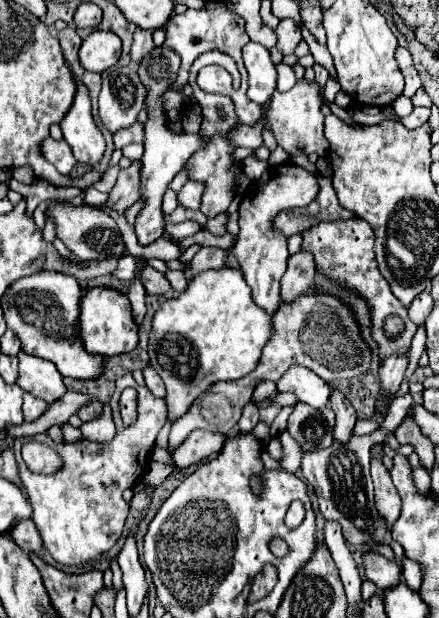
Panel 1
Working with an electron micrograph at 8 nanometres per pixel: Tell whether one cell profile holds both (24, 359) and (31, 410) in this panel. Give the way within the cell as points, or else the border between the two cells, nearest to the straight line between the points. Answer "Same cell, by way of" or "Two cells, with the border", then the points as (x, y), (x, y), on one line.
Two cells, with the border (24, 392), (28, 392), (29, 394), (36, 396), (37, 398), (41, 398), (41, 400), (44, 400), (48, 405)

